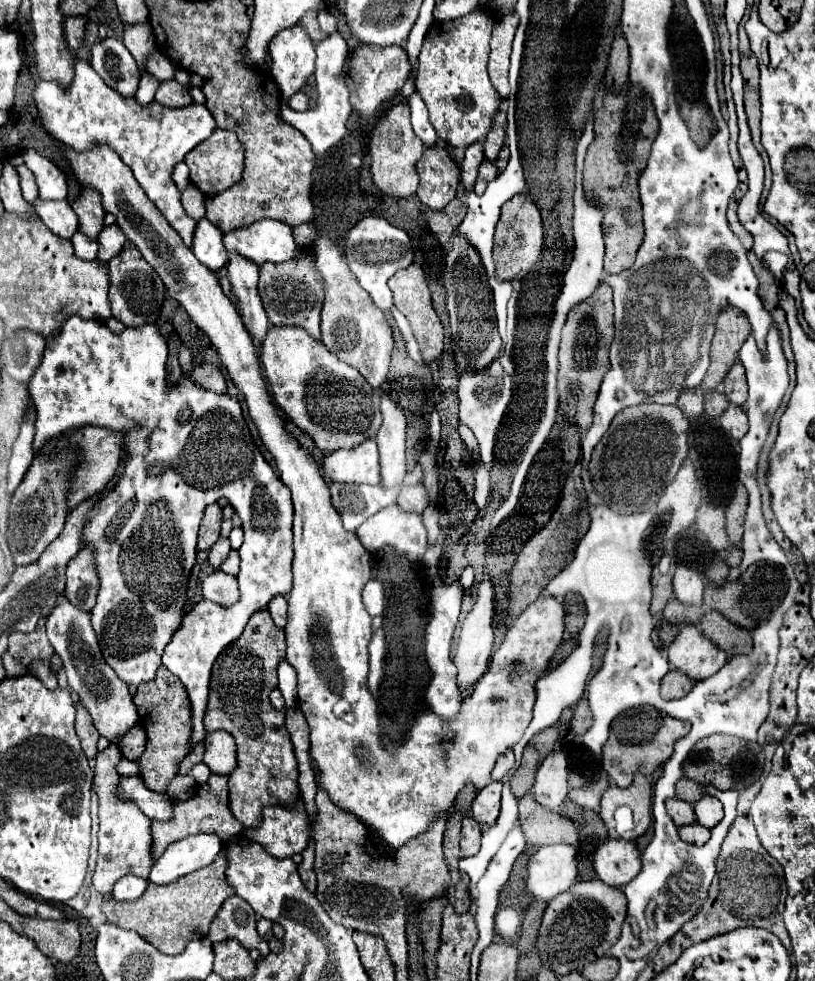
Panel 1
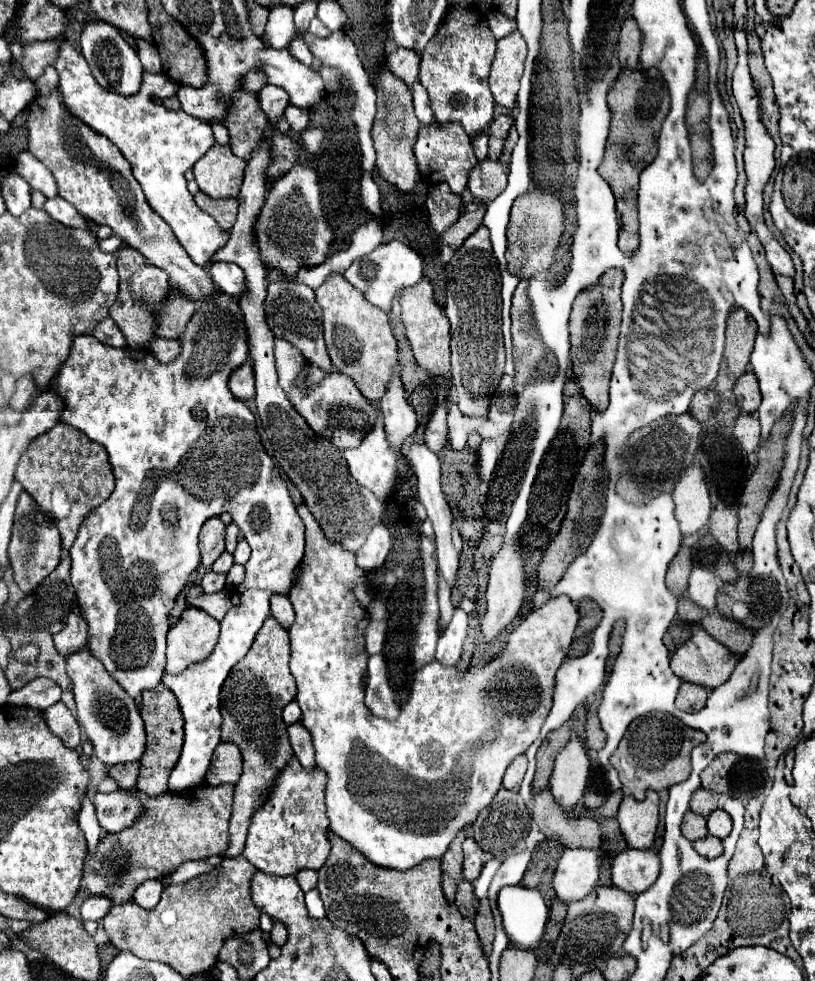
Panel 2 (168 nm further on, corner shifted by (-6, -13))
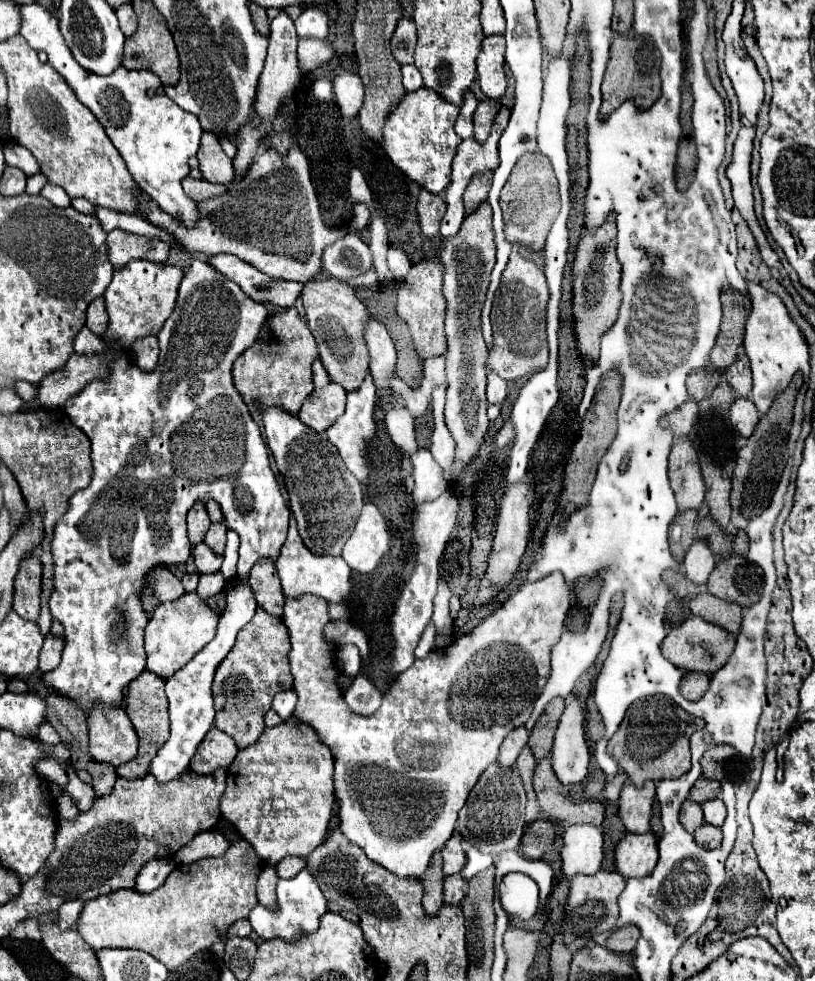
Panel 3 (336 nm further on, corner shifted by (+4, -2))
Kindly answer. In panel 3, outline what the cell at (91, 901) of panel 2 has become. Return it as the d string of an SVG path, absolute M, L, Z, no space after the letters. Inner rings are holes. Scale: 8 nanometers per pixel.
M74 899L74 901L64 903L64 905L58 909L58 919L56 919L56 923L58 923L58 927L60 927L62 931L74 927L74 923L76 923L76 919L78 919L78 913L82 911L82 905L84 905L82 901Z

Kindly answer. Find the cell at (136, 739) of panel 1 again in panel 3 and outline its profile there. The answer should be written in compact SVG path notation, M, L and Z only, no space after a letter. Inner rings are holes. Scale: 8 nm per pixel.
M90 761L86 771L90 773L92 777L92 783L90 787L94 789L96 797L104 797L108 793L112 793L112 785L116 781L116 769L112 765L100 765L98 761Z

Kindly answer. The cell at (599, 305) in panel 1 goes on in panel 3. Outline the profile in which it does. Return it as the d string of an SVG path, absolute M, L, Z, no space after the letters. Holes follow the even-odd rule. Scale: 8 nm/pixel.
M608 215L608 219L594 231L584 229L576 249L572 273L574 273L574 331L578 349L584 359L596 359L600 351L600 339L606 333L606 329L614 325L622 303L622 291L620 291L622 265L616 257L614 217Z

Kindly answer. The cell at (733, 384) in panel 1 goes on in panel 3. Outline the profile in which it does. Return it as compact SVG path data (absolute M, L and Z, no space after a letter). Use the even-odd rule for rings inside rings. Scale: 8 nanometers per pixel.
M740 351L736 361L730 367L726 367L724 375L726 375L726 381L738 393L738 397L748 397L750 395L750 391L752 391L752 373L750 373L750 359L746 357L744 351Z

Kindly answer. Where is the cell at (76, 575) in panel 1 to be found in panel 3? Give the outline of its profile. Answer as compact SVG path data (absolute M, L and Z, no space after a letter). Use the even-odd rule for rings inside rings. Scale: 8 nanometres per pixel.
M48 635L44 639L44 647L40 653L40 671L52 671L54 667L58 667L60 655L62 655L62 645L64 645L64 641L58 637Z

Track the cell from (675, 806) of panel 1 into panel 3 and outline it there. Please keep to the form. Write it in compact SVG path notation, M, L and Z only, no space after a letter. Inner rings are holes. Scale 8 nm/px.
M686 799L682 803L682 811L680 811L680 821L682 825L694 833L702 823L704 823L704 815L702 815L702 805L700 803L694 803L692 799Z

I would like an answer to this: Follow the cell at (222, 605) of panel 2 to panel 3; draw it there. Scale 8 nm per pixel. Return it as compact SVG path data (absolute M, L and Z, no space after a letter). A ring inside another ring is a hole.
M158 565L158 567L148 571L146 587L152 589L154 597L160 599L162 603L176 601L176 599L180 599L184 595L184 587L182 587L180 579L176 579L176 575L164 565Z

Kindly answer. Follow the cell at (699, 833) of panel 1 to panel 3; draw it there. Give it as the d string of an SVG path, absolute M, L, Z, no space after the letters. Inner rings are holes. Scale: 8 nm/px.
M704 823L698 831L694 831L694 837L696 837L698 845L702 845L706 849L716 849L722 843L722 829Z

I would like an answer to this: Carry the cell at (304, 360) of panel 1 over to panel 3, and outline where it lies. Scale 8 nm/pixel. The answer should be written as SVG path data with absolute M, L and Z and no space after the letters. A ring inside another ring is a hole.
M326 385L322 389L314 389L312 395L304 401L298 419L310 429L322 433L326 431L342 413L346 405L346 391L340 385Z

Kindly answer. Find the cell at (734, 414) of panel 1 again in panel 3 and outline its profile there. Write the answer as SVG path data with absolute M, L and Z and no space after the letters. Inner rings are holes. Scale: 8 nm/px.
M736 399L730 409L730 421L736 431L740 431L744 437L750 437L756 429L760 415L756 405L750 399Z

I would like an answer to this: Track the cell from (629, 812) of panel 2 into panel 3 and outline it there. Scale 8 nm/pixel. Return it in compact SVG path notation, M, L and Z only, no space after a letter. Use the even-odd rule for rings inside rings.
M646 781L642 789L632 783L624 785L620 793L620 817L630 833L646 833L650 829L654 795L654 781Z

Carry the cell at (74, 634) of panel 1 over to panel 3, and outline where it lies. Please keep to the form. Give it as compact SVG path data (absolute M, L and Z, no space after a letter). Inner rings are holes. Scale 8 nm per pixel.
M96 705L90 711L86 723L90 735L90 753L94 761L118 767L136 757L138 735L124 709Z

